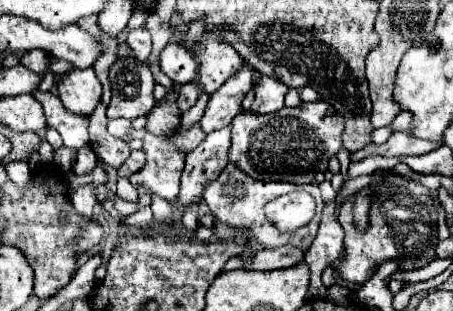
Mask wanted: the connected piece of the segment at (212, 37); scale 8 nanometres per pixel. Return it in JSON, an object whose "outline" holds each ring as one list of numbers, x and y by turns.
{"outline":[[170,27,170,31,194,55,198,65,198,77,194,79,194,85,204,93,214,93,230,75,242,67,244,59,228,41,224,41,226,27,206,29,194,43,188,41,186,31,178,31,176,27]]}

